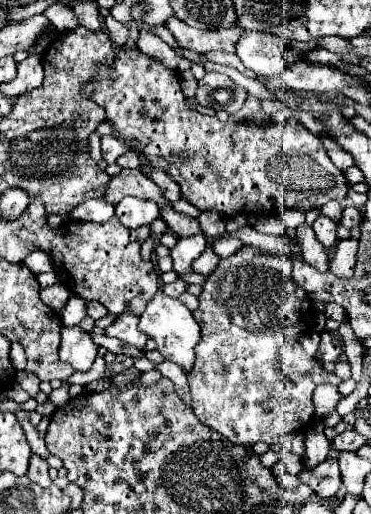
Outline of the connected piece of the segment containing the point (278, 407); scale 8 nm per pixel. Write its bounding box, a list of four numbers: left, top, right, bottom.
[188,246,340,446]

